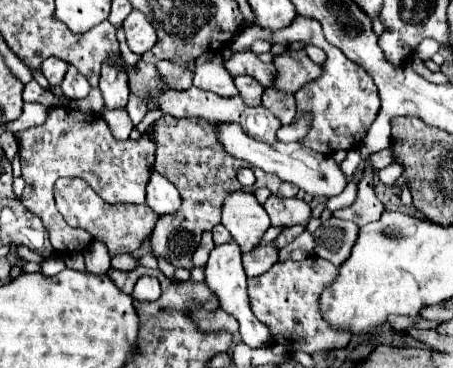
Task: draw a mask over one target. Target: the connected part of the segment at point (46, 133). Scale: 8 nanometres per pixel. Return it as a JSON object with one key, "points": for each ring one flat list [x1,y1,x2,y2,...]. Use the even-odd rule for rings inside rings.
{"points":[[53,107,49,109,47,113,47,121,39,127,31,127,27,131,21,131,17,133,17,143,21,145,21,171,23,171,23,177,25,177,25,189,23,189,23,205,35,213,45,229,49,231,49,239,51,239,51,245,57,253,73,253,73,251,85,251,91,243,91,235,83,229,73,229,65,223,65,219,59,215,59,211,55,209,55,203,53,203,53,185,59,177,83,177,91,187,93,191,103,197,107,203,145,203,145,187,147,187,147,179,149,179,149,169,155,161,155,141,151,139,151,127,149,125,141,137,137,141,117,141,107,123,103,121,103,117,99,115,87,115,87,113,81,113,77,109,71,109,71,107]]}

